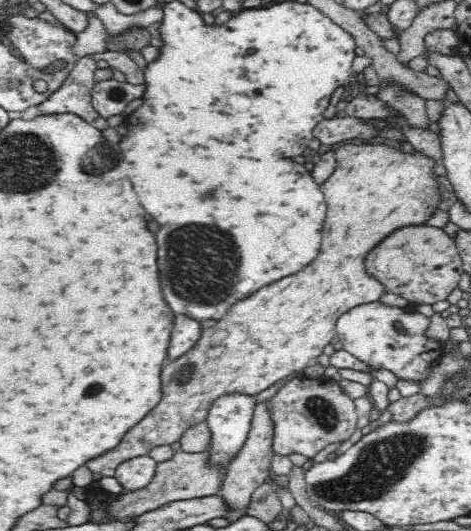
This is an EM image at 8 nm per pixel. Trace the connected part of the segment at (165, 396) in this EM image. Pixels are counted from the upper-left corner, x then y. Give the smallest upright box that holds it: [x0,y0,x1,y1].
[84,141,441,478]

